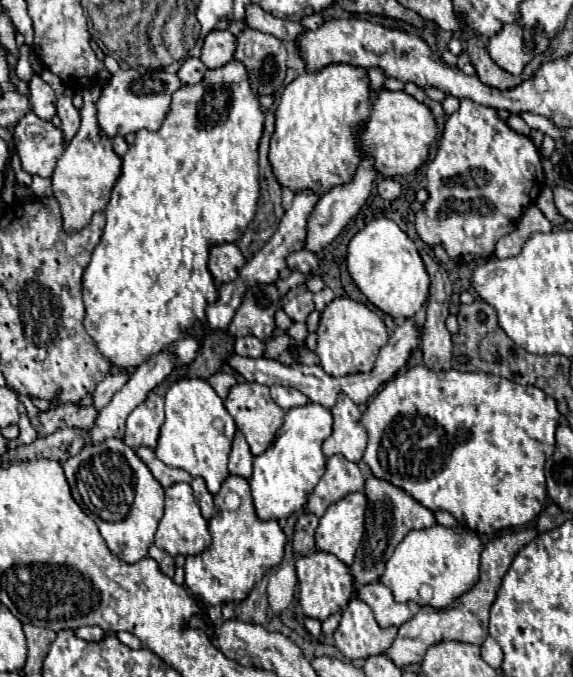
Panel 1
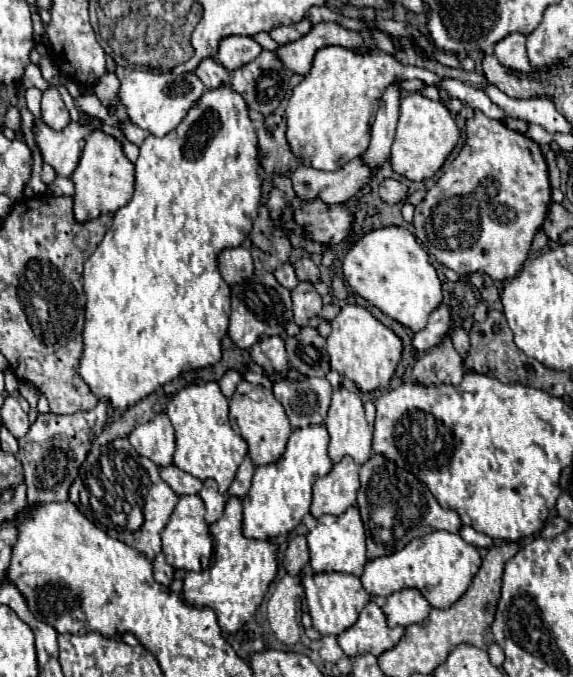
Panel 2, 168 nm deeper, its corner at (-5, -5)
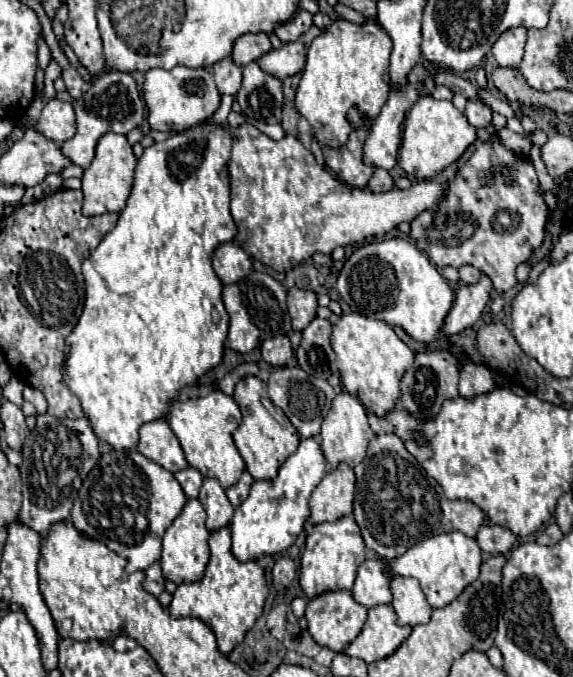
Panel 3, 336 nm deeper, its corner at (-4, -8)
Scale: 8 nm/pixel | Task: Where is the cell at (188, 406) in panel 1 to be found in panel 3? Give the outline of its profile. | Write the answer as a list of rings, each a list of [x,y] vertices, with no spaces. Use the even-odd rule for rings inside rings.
[[[213,391],[207,397],[175,401],[171,405],[167,423],[177,435],[189,465],[195,467],[203,477],[217,477],[223,489],[239,481],[239,475],[245,471],[245,463],[233,443],[233,431],[241,423],[241,411],[233,397],[225,395],[223,391]]]

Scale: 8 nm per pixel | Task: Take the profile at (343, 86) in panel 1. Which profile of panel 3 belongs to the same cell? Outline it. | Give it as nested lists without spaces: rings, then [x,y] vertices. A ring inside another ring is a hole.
[[[335,19],[331,25],[323,27],[319,37],[313,39],[307,51],[307,65],[297,87],[295,105],[309,121],[311,131],[321,145],[341,147],[347,141],[351,133],[351,125],[347,121],[349,107],[357,105],[359,111],[371,119],[379,115],[389,97],[389,55],[391,39],[375,19],[367,19],[363,25]]]

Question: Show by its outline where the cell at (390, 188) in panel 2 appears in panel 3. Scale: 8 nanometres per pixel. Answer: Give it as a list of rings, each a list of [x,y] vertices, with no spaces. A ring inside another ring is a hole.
[[[377,169],[377,171],[373,173],[373,177],[369,179],[369,183],[367,183],[367,189],[373,191],[373,193],[385,193],[385,191],[393,189],[393,179],[391,179],[389,171]]]

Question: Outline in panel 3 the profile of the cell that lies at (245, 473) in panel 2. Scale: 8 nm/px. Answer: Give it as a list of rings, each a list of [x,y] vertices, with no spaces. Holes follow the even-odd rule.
[[[245,471],[245,473],[241,475],[241,479],[237,481],[237,485],[233,485],[233,487],[227,489],[227,497],[229,497],[229,501],[231,501],[233,507],[239,507],[239,503],[249,495],[251,483],[253,483],[253,477]]]

